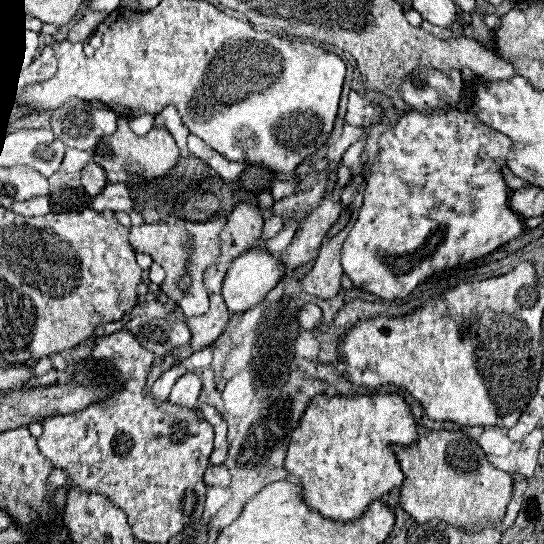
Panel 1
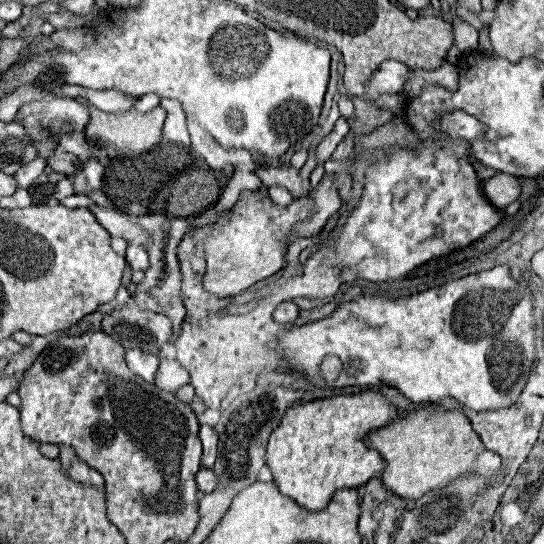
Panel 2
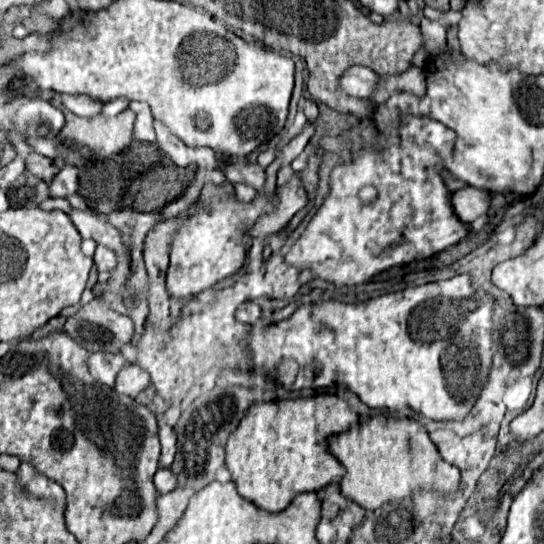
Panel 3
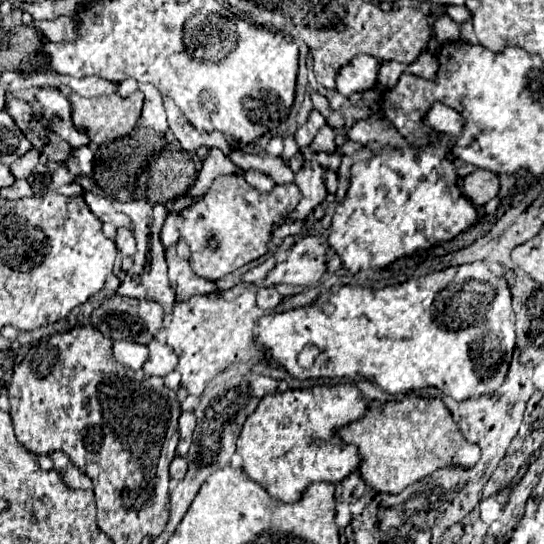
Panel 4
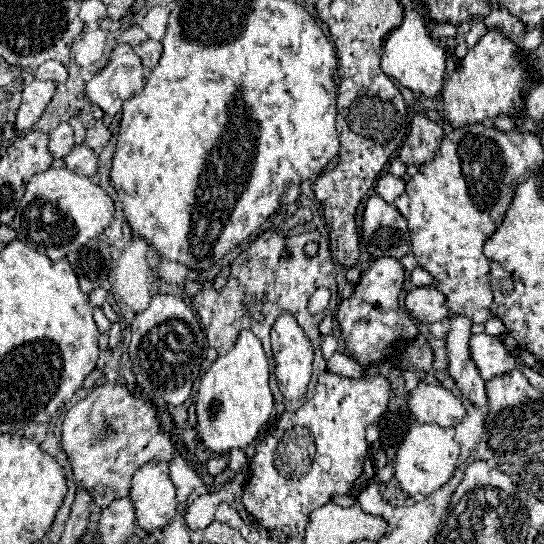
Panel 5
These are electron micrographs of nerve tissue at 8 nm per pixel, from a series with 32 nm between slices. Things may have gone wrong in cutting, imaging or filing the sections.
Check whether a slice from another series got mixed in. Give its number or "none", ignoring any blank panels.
5

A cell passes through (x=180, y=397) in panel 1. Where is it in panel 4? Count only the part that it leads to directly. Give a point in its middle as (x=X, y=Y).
(x=162, y=361)

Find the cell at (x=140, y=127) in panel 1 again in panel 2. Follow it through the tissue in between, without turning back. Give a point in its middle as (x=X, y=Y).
(x=147, y=103)

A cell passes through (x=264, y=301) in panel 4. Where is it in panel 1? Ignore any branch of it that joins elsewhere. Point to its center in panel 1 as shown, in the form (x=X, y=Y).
(x=310, y=317)

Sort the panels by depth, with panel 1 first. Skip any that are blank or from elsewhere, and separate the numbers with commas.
1, 3, 2, 4

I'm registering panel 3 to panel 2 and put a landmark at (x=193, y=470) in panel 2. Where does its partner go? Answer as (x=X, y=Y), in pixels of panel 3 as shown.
(x=150, y=471)

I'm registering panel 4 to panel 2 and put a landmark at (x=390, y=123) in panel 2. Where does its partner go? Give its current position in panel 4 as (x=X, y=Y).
(x=368, y=118)

